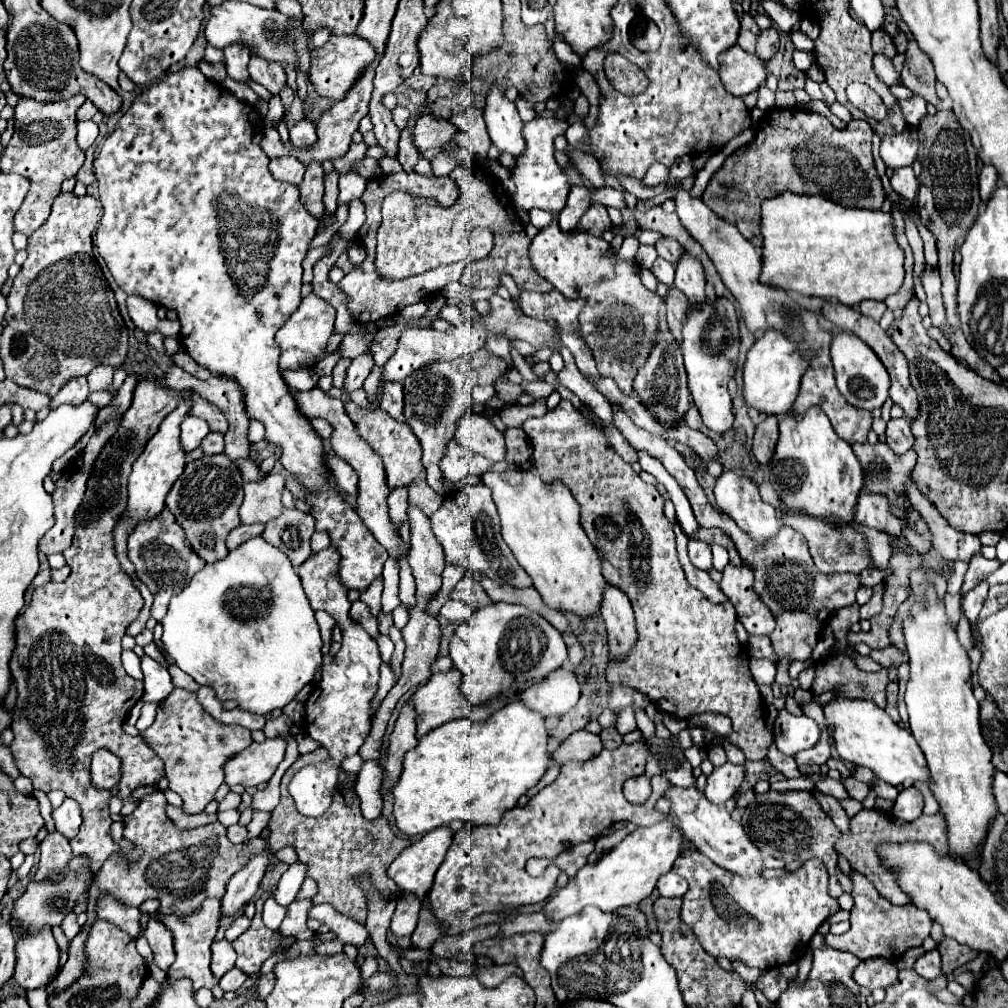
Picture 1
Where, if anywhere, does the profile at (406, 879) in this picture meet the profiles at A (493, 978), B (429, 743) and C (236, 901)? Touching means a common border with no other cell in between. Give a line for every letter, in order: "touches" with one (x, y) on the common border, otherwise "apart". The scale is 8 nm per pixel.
A: apart
B: touches (434, 828)
C: apart

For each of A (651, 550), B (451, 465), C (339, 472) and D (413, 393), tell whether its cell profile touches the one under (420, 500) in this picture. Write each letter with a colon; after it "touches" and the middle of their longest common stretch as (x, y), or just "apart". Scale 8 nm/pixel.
A: apart
B: apart
C: apart
D: touches (431, 487)

